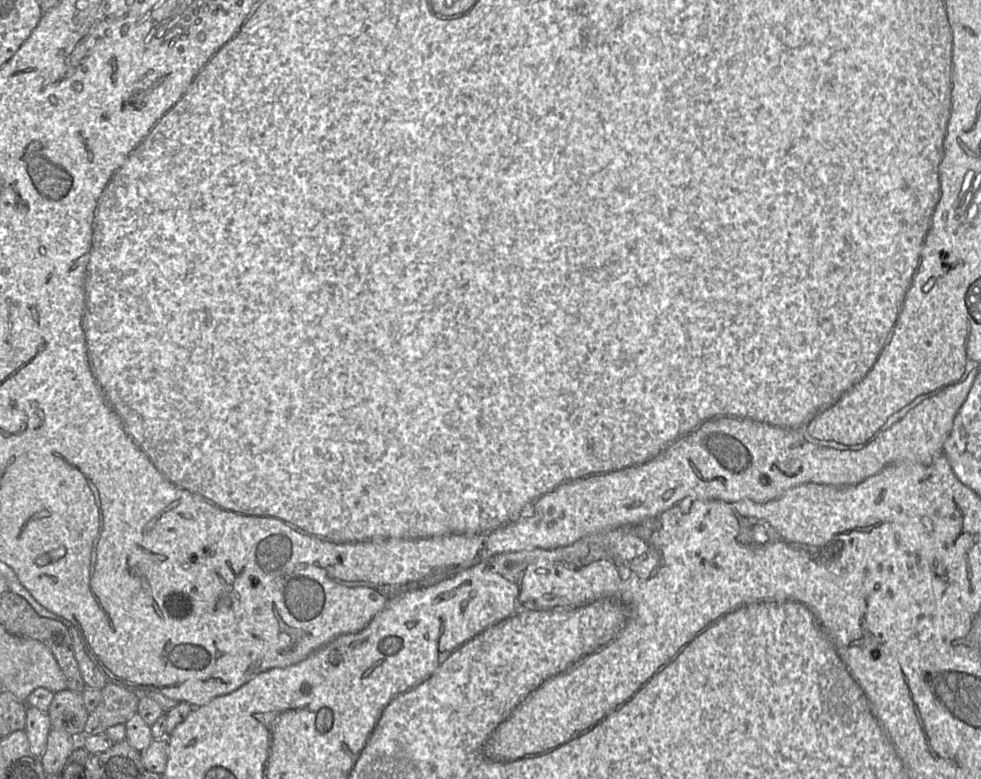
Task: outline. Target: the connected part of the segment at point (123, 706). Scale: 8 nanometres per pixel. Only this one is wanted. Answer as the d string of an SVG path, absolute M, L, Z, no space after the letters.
M107 682L101 693L100 703L88 715L83 736L105 733L107 728L117 724L125 725L137 713L140 698L133 692Z

